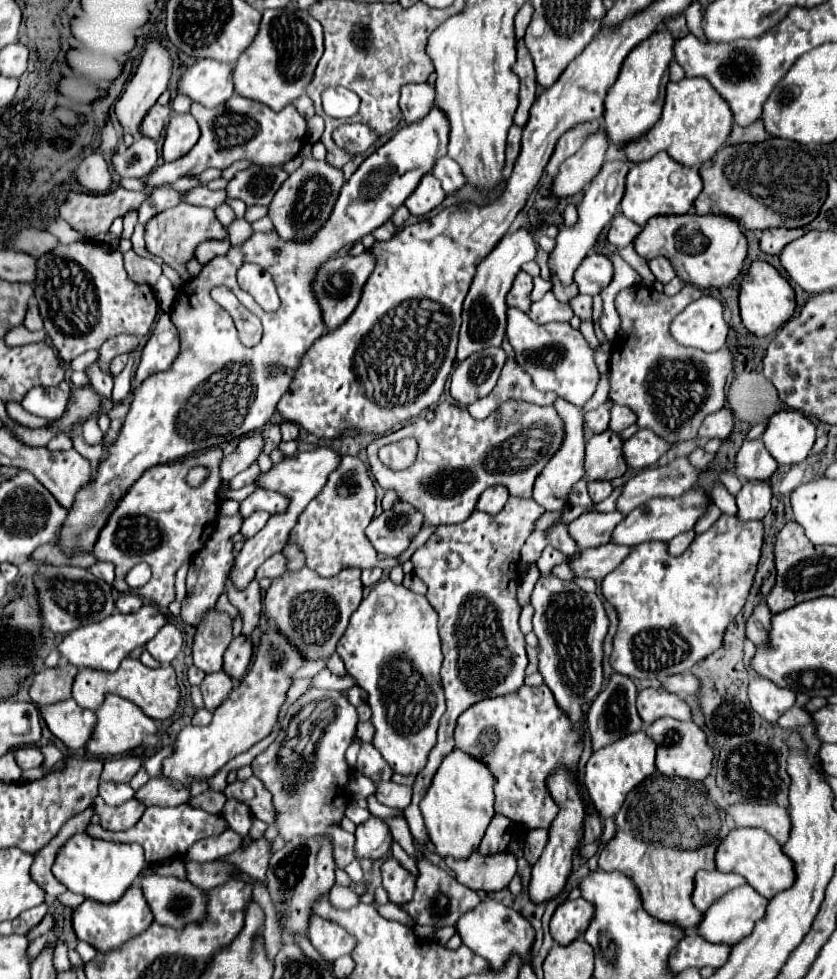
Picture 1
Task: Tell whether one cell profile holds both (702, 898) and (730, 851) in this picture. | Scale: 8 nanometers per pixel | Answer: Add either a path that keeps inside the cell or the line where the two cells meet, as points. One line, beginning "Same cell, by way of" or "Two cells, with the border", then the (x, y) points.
Two cells, with the border (716, 870), (722, 871), (723, 873), (738, 873), (739, 875), (745, 877), (745, 879), (747, 880), (747, 884)

